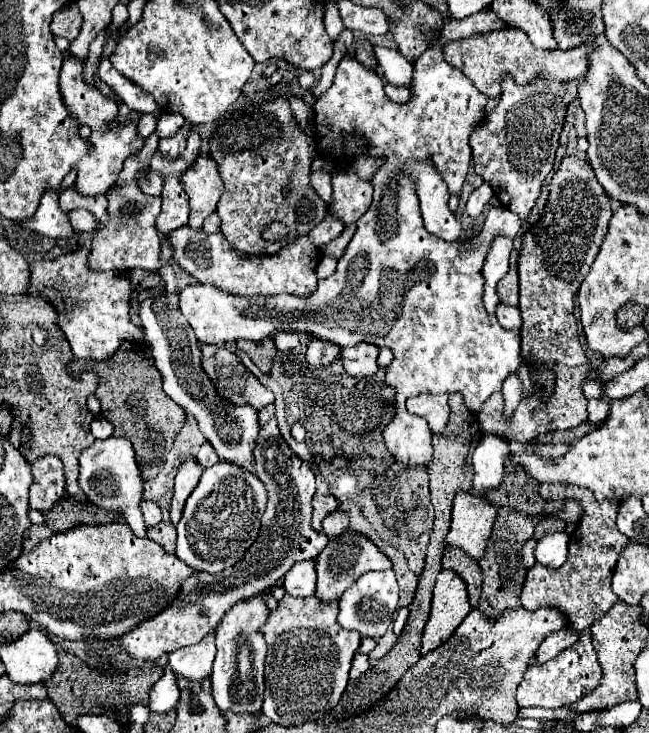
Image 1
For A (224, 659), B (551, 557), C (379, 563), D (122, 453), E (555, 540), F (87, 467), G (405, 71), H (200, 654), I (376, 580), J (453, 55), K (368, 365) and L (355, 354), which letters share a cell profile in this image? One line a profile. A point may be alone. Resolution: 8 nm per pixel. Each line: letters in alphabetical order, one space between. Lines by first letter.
A
B E
C
D F
G
H
I
J
K L

